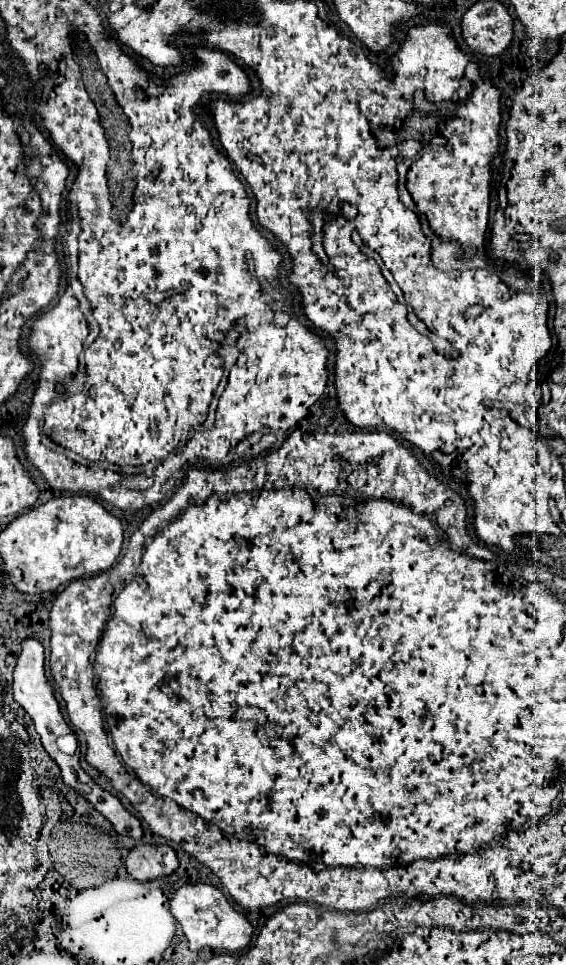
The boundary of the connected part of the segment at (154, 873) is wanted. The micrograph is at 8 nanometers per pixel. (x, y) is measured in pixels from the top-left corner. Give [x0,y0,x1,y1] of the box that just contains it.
[125,844,179,882]

